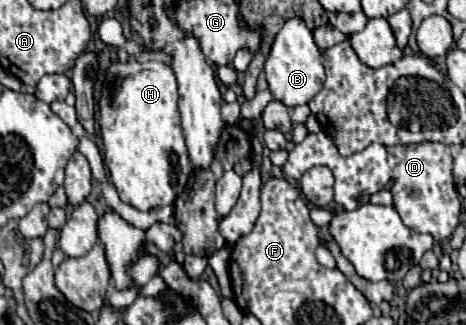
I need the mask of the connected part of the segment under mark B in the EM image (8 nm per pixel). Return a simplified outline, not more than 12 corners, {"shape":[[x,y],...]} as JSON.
{"shape":[[304,20],[278,32],[264,64],[276,100],[308,104],[324,84]]}

